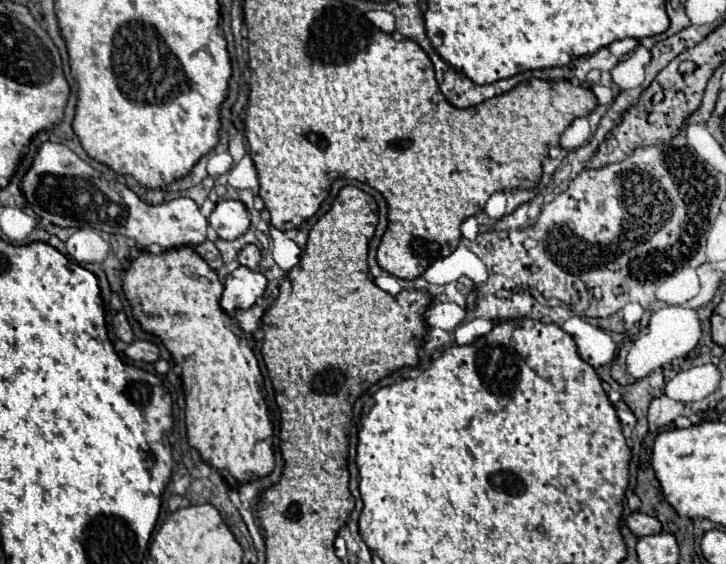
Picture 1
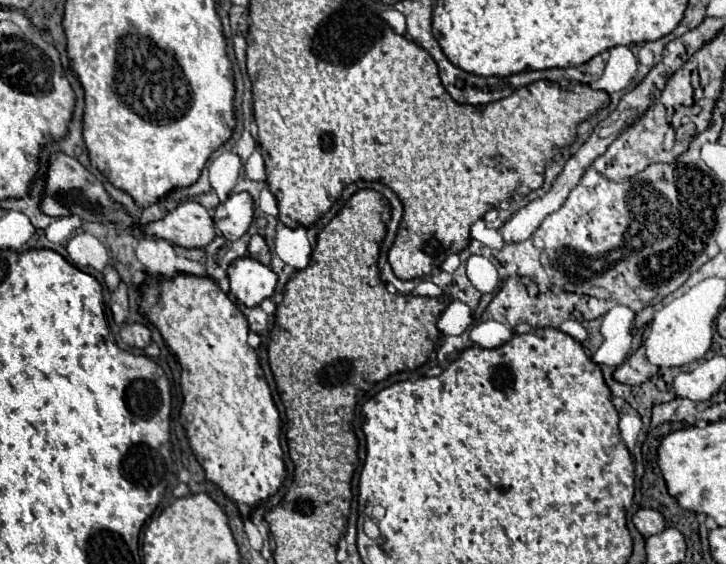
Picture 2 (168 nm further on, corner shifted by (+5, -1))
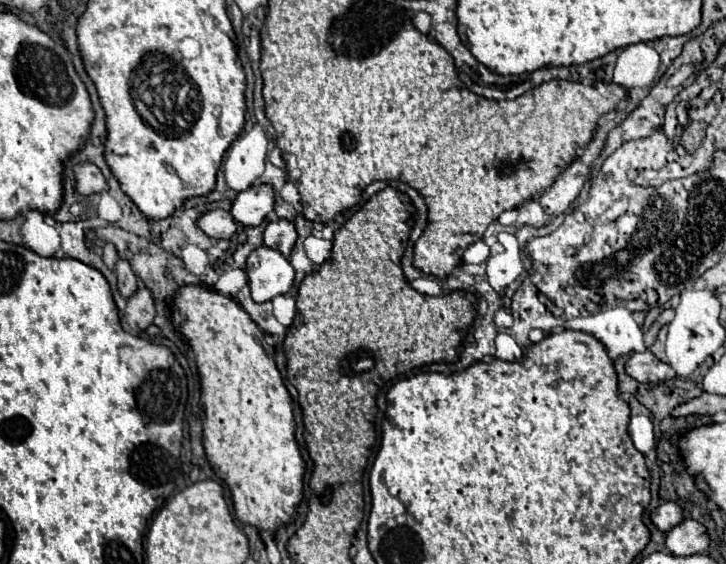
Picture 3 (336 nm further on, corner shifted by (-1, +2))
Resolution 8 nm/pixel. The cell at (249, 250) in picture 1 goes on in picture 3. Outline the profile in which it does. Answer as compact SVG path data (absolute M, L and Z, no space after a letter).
M288 219L270 221L264 231L264 245L282 251L282 255L286 257L290 257L296 245L296 239L298 239L298 233L296 233L294 221L288 221Z

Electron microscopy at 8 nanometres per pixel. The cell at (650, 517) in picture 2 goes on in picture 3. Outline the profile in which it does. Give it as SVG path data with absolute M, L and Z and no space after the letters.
M668 501L668 503L660 505L656 511L652 511L650 519L654 521L654 525L656 525L660 531L668 533L672 527L676 527L676 525L682 521L682 509L680 509L680 505Z

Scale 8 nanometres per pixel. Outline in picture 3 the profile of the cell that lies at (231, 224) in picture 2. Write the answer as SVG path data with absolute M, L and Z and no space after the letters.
M256 183L238 193L232 203L232 215L246 227L260 225L268 213L274 211L274 189L268 183Z

